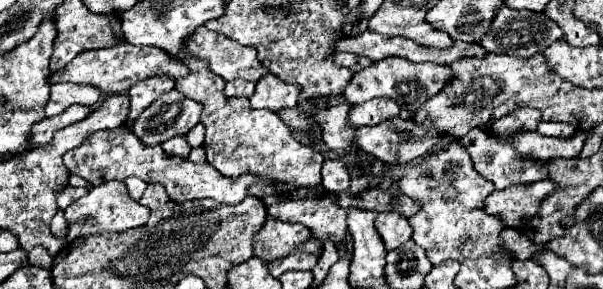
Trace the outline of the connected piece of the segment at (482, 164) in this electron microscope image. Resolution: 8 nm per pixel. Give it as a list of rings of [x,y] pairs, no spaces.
[[[477,127],[471,129],[465,137],[459,139],[459,143],[467,149],[469,157],[473,159],[475,171],[481,173],[485,179],[489,179],[495,185],[495,189],[505,189],[505,187],[517,185],[517,183],[535,183],[535,181],[547,179],[547,175],[549,175],[545,161],[533,161],[533,159],[519,155],[509,141],[489,137],[483,129],[477,129]]]

